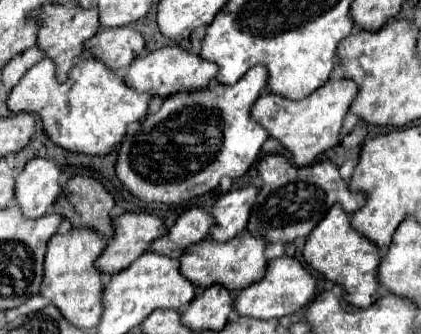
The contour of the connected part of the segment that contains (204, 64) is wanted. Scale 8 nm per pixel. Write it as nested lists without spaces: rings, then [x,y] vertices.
[[[161,47],[157,51],[151,51],[139,59],[135,59],[129,67],[129,71],[125,73],[125,81],[127,85],[131,85],[137,91],[149,91],[157,97],[169,97],[173,93],[179,91],[189,91],[189,89],[203,89],[209,85],[209,81],[217,75],[219,65],[205,61],[199,55],[189,53],[183,47]]]

